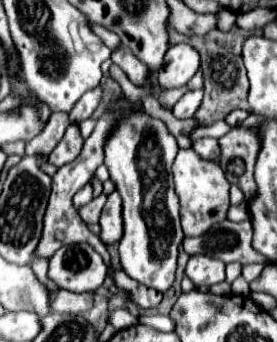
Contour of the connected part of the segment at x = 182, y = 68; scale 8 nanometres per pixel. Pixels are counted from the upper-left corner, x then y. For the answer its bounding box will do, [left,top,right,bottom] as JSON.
[159,43,199,89]

